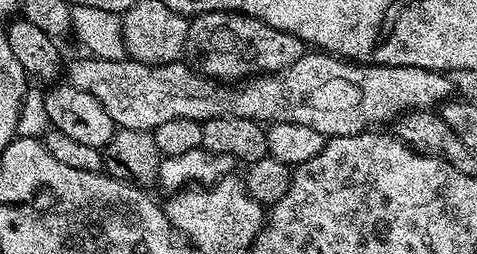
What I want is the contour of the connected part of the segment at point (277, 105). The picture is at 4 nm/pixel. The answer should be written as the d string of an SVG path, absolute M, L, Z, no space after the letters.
M321 50L307 51L292 66L283 72L271 72L249 77L231 86L226 82L209 79L195 70L189 63L141 64L129 58L120 60L100 60L97 56L83 55L83 60L69 61L68 83L74 88L92 94L118 128L153 132L163 122L172 122L172 118L192 118L199 122L220 118L221 116L239 116L256 120L269 126L280 122L296 122L296 126L308 126L321 136L351 136L389 125L406 112L434 110L442 101L451 99L454 84L445 72L433 72L416 66L384 66L383 64L356 64L340 56L332 56Z

